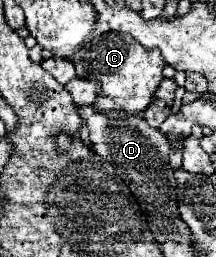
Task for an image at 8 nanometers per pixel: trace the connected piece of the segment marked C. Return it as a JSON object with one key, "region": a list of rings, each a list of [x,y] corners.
{"region":[[[108,32],[104,36],[92,38],[86,48],[74,54],[74,66],[80,78],[100,80],[102,92],[94,102],[94,108],[98,108],[100,112],[124,110],[128,114],[138,114],[152,102],[156,88],[164,80],[164,60],[160,58],[160,52],[156,56],[154,50],[138,46],[132,36],[118,32]]]}

